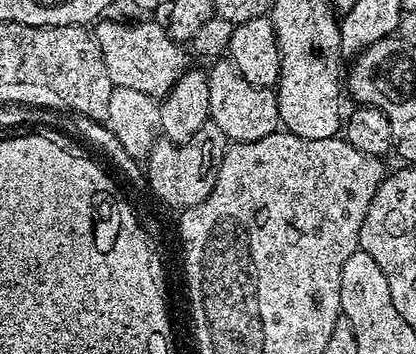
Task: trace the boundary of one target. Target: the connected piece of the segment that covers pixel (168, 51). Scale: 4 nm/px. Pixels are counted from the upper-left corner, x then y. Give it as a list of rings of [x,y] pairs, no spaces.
[[[102,19],[93,26],[94,38],[98,41],[98,46],[102,48],[102,58],[108,66],[108,75],[114,85],[122,87],[133,87],[136,91],[144,91],[144,95],[155,99],[162,99],[170,92],[174,81],[177,80],[188,68],[186,53],[179,42],[170,38],[166,32],[166,26],[161,20],[158,21],[138,21],[135,25],[125,25],[122,21],[106,21]]]

